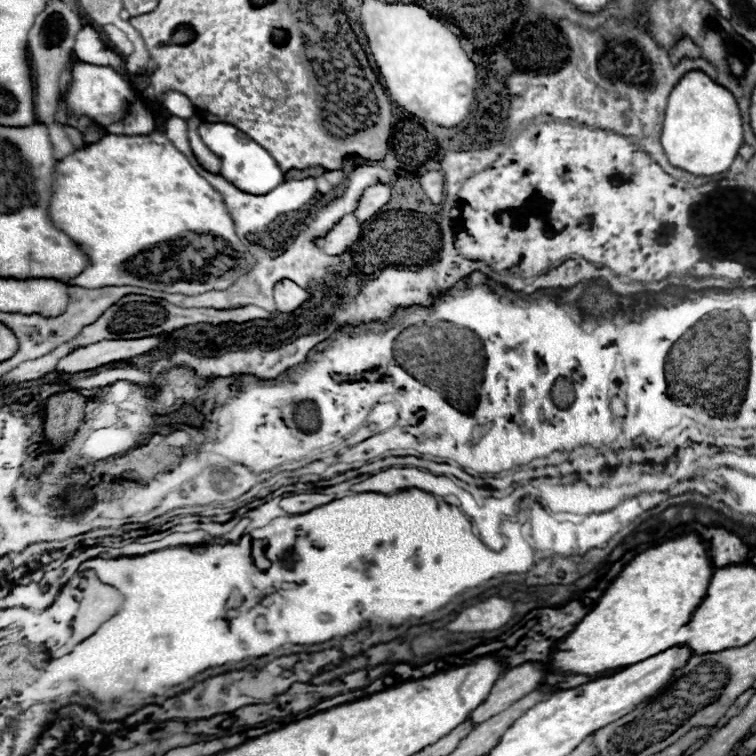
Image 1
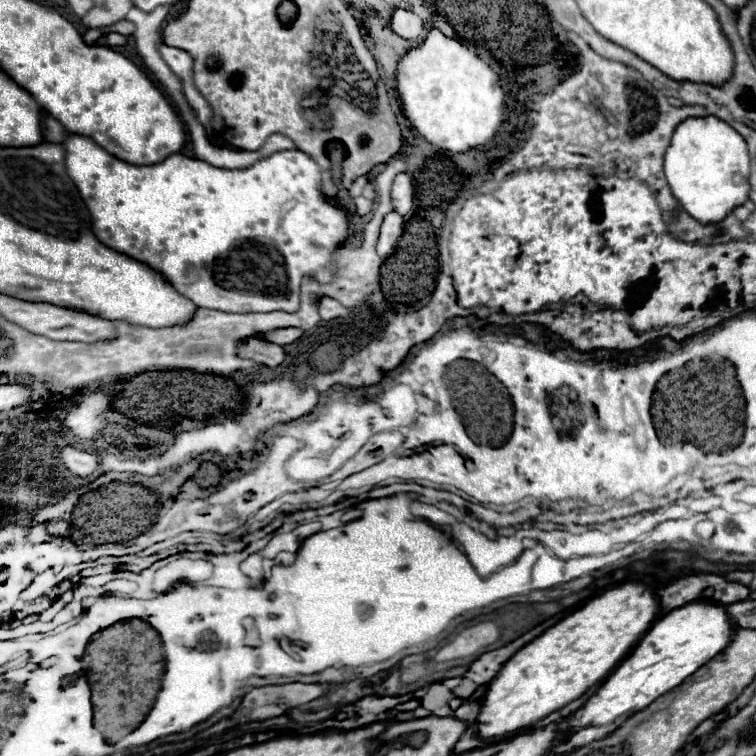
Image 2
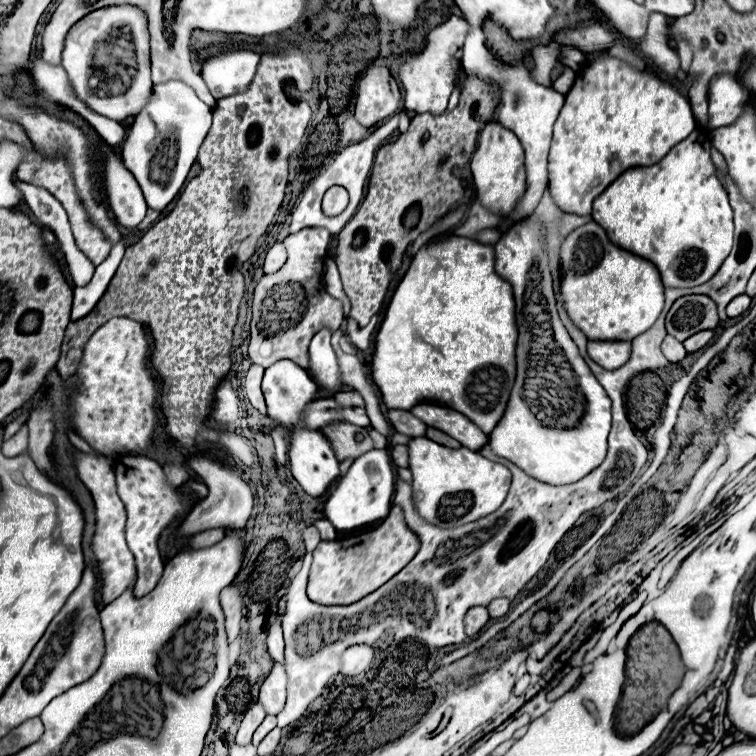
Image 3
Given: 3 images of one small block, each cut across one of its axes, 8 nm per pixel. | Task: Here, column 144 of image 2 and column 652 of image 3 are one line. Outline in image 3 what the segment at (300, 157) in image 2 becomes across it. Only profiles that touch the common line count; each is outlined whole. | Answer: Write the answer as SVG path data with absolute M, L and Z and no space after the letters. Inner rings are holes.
M694 130L686 140L682 140L680 144L676 144L676 146L674 146L660 162L656 162L654 166L630 168L630 170L626 170L624 174L620 174L620 176L594 200L592 218L594 218L594 222L598 222L598 224L606 230L608 238L610 238L614 244L618 244L622 250L632 252L632 254L636 254L636 256L640 256L640 258L652 262L652 264L658 268L660 276L662 276L664 288L694 288L694 286L700 286L700 284L712 280L712 276L718 272L718 268L722 266L722 262L724 262L726 256L730 254L734 224L732 224L732 208L730 208L730 204L728 204L728 194L726 194L722 182L718 180L718 176L716 176L716 166L714 166L714 162L712 162L712 158L710 158L710 136L708 136L708 132L704 132L704 130Z

